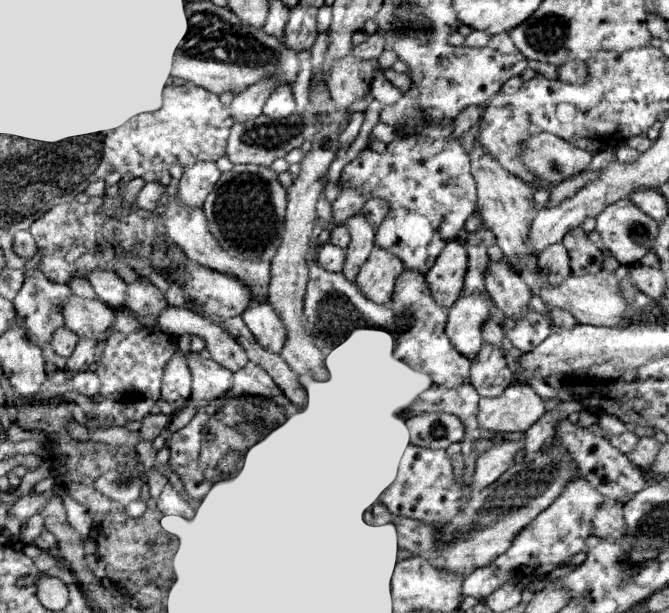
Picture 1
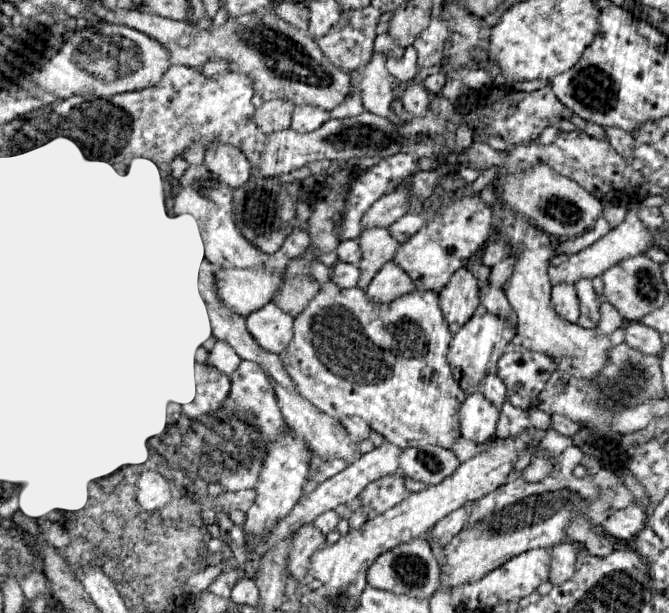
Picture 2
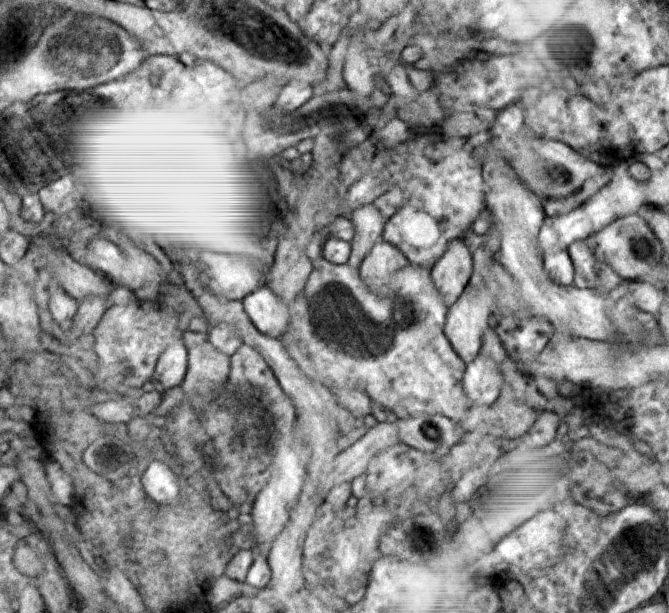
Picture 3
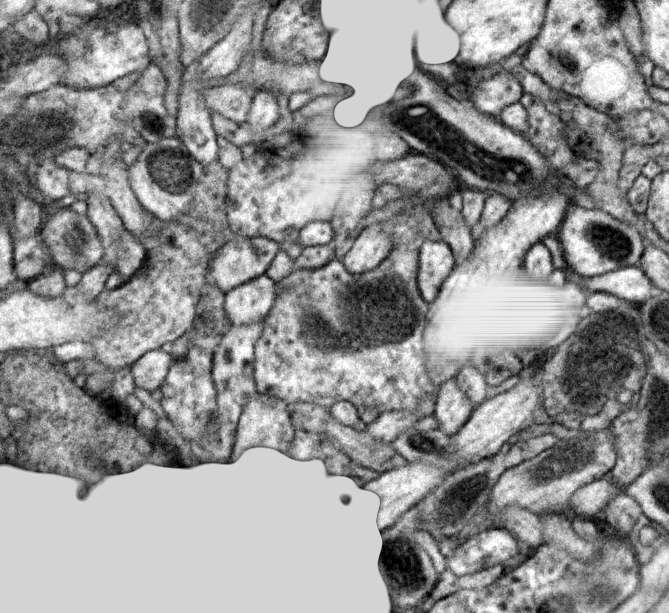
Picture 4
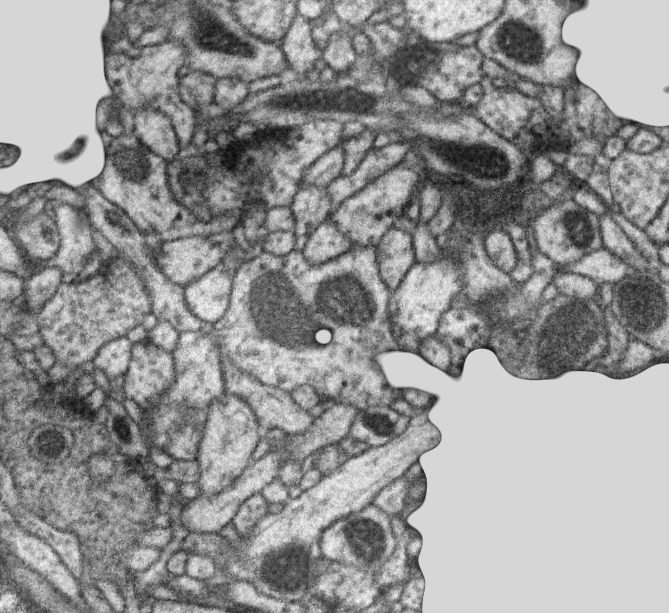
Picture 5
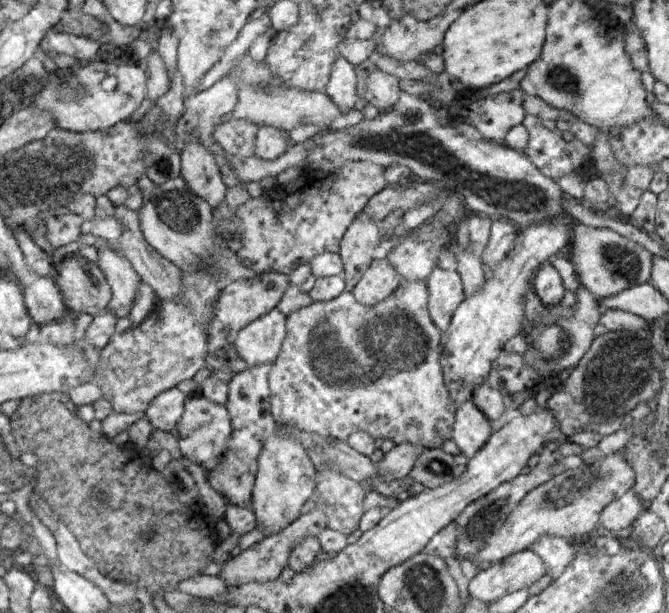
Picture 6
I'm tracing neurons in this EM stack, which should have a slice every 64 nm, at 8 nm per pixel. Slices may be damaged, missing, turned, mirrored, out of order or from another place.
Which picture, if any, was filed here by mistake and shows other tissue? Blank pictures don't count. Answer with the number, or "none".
none

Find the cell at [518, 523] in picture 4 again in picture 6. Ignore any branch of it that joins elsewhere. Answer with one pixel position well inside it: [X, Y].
[558, 552]

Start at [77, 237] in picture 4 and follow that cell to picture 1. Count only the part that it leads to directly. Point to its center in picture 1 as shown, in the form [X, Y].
[111, 289]

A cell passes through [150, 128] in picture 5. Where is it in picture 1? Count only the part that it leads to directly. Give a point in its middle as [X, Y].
[197, 182]

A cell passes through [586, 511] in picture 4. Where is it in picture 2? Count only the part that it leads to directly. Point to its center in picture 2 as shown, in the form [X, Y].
[626, 524]

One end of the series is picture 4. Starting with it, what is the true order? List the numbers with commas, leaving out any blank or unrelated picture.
4, 6, 5, 2, 3, 1

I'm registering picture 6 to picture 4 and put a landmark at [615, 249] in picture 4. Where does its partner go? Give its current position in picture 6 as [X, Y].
[625, 267]

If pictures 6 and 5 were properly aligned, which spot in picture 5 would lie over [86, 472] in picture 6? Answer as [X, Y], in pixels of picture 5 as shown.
[31, 420]

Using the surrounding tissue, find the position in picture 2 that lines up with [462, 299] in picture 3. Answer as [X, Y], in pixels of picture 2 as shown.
[466, 330]

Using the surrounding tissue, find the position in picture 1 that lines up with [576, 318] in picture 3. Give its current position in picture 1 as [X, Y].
[576, 306]

